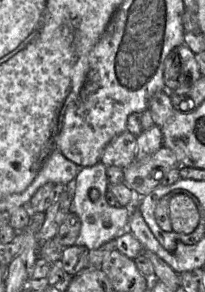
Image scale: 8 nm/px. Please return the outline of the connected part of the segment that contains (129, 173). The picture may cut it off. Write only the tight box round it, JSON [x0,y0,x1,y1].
[123,146,183,196]

